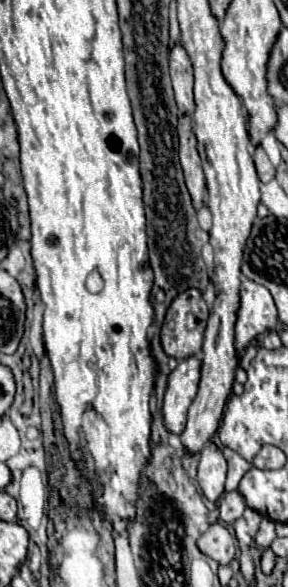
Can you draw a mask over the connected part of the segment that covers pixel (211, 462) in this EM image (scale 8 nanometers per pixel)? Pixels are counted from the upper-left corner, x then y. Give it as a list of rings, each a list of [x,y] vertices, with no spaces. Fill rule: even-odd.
[[[207,443],[203,447],[203,455],[197,469],[197,483],[209,501],[219,501],[221,495],[225,493],[223,489],[225,475],[227,475],[227,461],[221,449],[217,449],[215,443]]]

